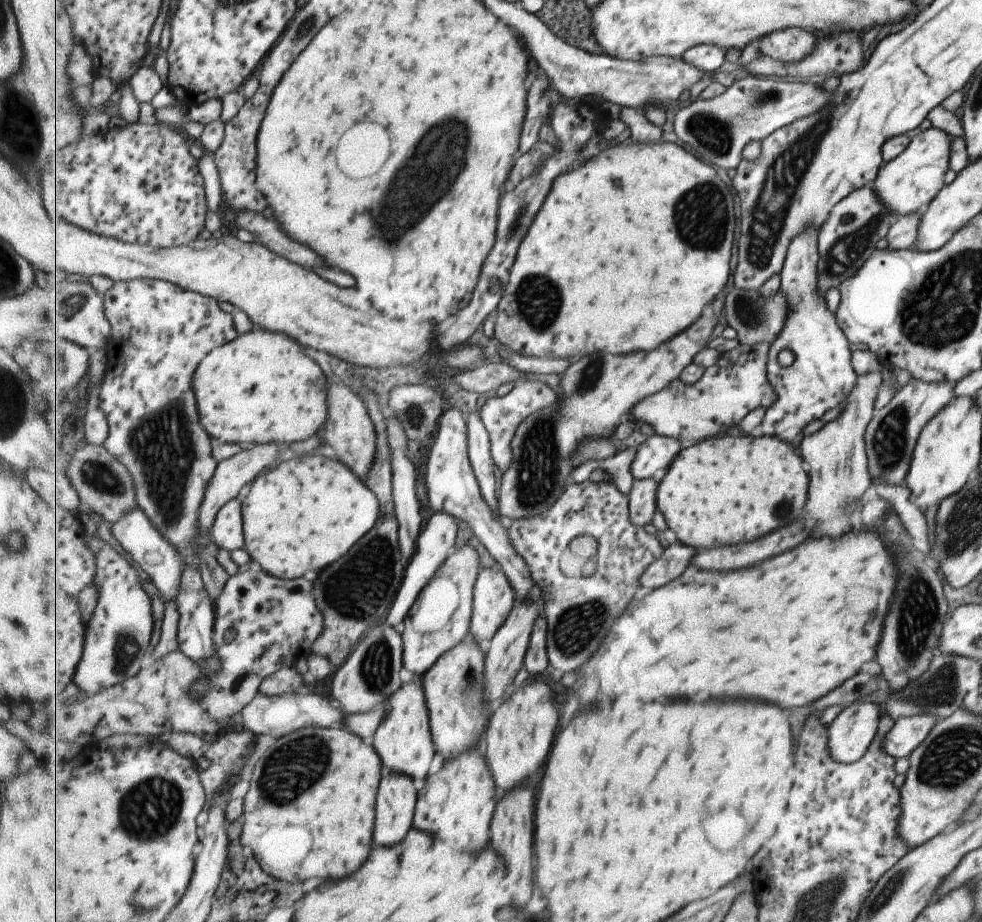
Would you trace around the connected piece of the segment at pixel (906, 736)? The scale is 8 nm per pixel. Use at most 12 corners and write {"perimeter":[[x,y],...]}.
{"perimeter":[[897,717],[880,741],[894,759],[909,756],[937,721]]}

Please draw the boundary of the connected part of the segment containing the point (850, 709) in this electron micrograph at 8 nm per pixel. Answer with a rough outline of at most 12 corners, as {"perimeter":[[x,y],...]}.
{"perimeter":[[854,702],[826,726],[829,754],[857,760],[871,744],[881,714]]}

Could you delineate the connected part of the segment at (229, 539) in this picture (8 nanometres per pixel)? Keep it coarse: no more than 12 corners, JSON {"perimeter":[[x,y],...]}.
{"perimeter":[[231,500],[209,532],[223,550],[244,549],[242,500]]}

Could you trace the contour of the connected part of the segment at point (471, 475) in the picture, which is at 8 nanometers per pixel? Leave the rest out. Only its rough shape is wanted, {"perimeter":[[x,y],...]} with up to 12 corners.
{"perimeter":[[448,406],[414,455],[432,515],[464,520],[508,575],[516,600],[537,584],[509,527],[483,498],[468,420]]}

